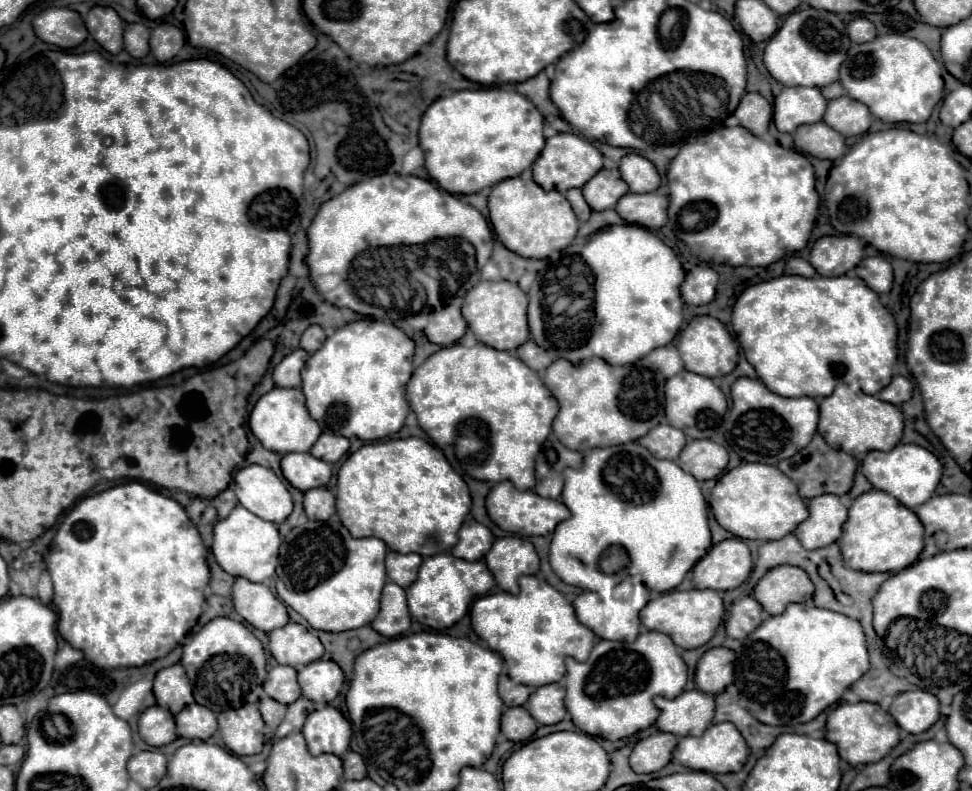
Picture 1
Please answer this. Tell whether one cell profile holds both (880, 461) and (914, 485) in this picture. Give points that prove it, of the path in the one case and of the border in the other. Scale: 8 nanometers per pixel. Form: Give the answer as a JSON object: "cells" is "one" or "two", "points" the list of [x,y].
{"cells":"one","points":[[901,466]]}

